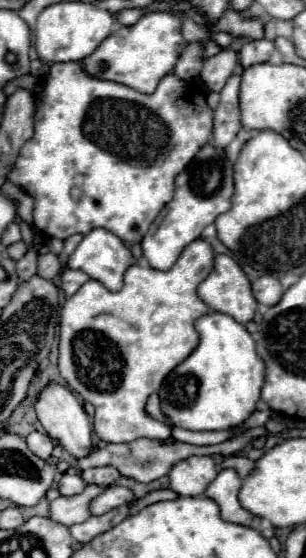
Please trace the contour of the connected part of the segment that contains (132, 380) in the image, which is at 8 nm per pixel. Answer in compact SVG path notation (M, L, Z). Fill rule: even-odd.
M196 239L168 271L132 265L120 291L112 293L100 281L90 279L68 297L60 313L58 369L68 387L94 405L94 431L102 441L130 443L140 437L158 441L170 437L170 427L150 419L144 405L160 389L164 377L196 349L194 321L208 313L196 289L212 271L212 263L210 243Z

